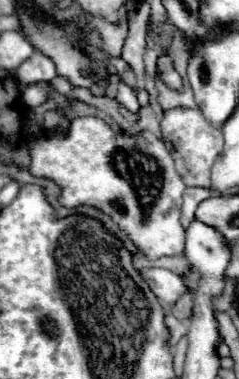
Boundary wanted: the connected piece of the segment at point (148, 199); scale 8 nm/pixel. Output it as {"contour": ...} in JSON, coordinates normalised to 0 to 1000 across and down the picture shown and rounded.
{"contour":[[[326,309],[293,325],[276,356],[201,356],[142,372],[126,451],[159,467],[209,467],[259,493],[259,541],[301,551],[360,536],[452,562],[619,683],[770,673],[753,546],[778,488],[736,456],[686,372],[636,351],[603,346],[536,361],[469,346],[427,314]]]}

